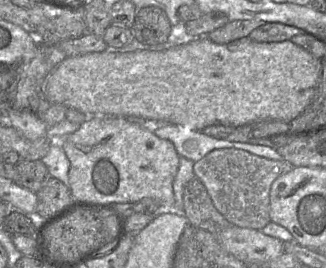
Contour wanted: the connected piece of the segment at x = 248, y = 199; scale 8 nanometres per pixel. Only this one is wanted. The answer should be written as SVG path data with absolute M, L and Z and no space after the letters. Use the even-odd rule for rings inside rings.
M236 148L216 149L208 153L193 165L193 172L206 187L215 208L231 224L242 228L262 230L270 218L270 189L272 183L281 175L289 172L293 166L284 161L276 161L251 154Z

